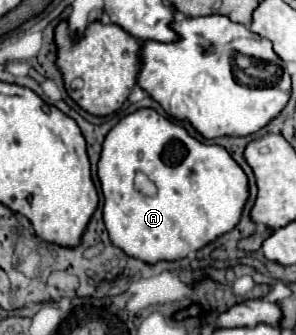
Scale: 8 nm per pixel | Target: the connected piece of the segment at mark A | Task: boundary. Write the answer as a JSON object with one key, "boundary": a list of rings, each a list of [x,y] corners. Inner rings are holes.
{"boundary":[[[139,109],[123,117],[105,137],[97,175],[103,191],[103,221],[113,245],[123,249],[129,257],[145,263],[177,261],[193,251],[213,243],[217,237],[229,233],[241,219],[243,207],[249,199],[249,181],[239,163],[219,145],[201,143],[193,139],[179,123],[159,115],[153,109]],[[143,171],[155,185],[157,195],[145,197],[135,191],[135,173]]]}

